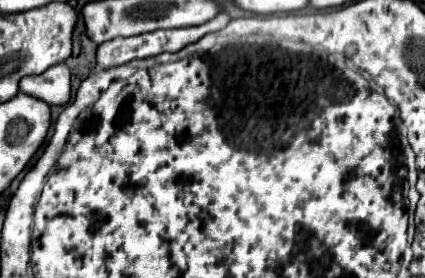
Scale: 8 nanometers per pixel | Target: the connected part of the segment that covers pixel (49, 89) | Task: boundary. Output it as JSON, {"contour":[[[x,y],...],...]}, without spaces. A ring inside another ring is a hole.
{"contour":[[[65,63],[53,65],[41,75],[21,79],[21,91],[47,105],[67,105],[71,99],[71,73]]]}

